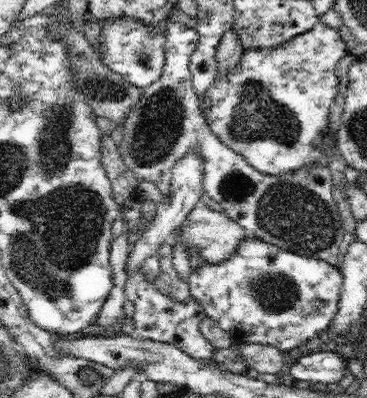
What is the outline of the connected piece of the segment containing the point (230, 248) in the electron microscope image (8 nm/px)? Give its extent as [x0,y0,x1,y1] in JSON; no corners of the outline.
[179,206,247,264]

